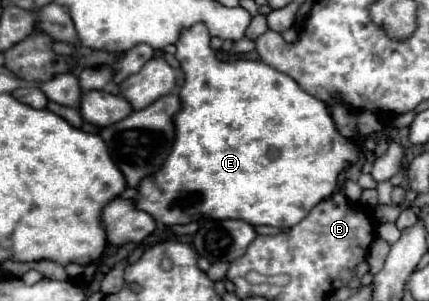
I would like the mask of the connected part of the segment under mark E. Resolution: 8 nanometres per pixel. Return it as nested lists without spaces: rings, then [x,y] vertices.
[[[198,22],[188,30],[182,30],[180,40],[176,42],[176,60],[180,62],[180,70],[184,74],[184,84],[178,90],[178,98],[180,98],[180,110],[174,114],[174,128],[176,128],[176,138],[170,150],[170,156],[164,160],[162,168],[158,172],[154,172],[154,176],[146,176],[140,180],[138,186],[138,194],[134,196],[134,206],[146,214],[150,214],[156,224],[162,226],[174,226],[174,224],[190,224],[198,218],[212,218],[212,220],[244,220],[252,226],[258,224],[268,224],[268,226],[280,226],[280,228],[290,228],[294,224],[298,224],[318,202],[326,200],[332,196],[332,192],[336,190],[338,184],[338,174],[350,164],[356,162],[358,158],[358,150],[356,146],[338,134],[332,116],[328,114],[328,108],[324,102],[320,102],[318,98],[310,96],[308,92],[304,92],[290,76],[286,76],[284,72],[278,72],[274,68],[270,68],[268,64],[264,64],[262,60],[232,60],[232,62],[222,62],[216,58],[214,48],[210,46],[210,34],[208,28]]]

